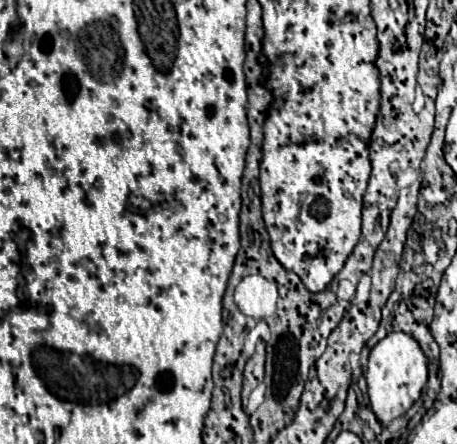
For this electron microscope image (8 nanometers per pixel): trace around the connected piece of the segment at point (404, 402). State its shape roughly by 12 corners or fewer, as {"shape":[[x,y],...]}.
{"shape":[[409,333],[371,349],[371,409],[389,425],[421,397],[427,357]]}

